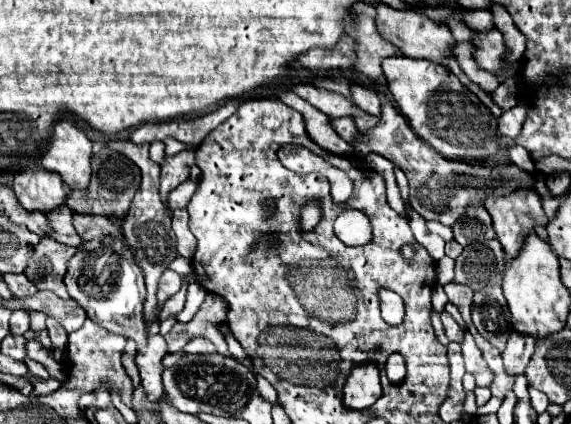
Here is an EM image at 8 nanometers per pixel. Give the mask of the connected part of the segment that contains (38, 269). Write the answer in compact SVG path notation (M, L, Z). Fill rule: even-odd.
M41 239L37 243L37 249L33 251L25 275L29 281L39 281L39 289L49 289L61 299L69 299L69 293L65 291L65 267L67 261L73 257L75 247L61 245L53 239Z

